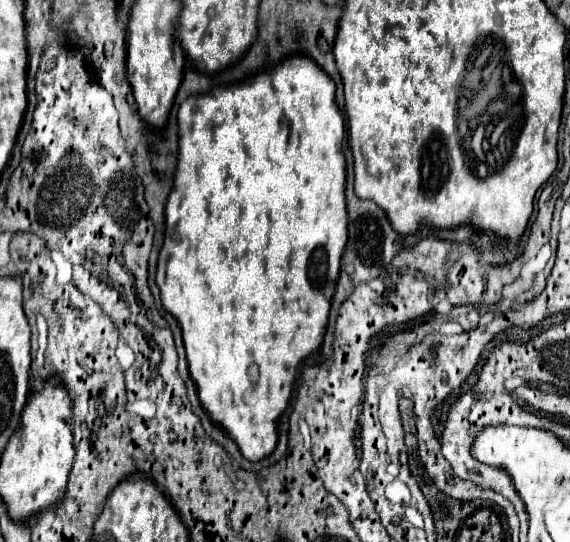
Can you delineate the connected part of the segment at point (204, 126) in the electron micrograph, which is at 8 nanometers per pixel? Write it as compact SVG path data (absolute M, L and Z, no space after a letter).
M294 56L258 73L236 87L226 87L217 95L214 92L188 97L179 107L179 154L174 175L174 191L166 203L166 239L158 259L158 287L162 295L162 305L178 319L182 327L188 369L198 387L198 399L204 411L214 423L218 423L230 439L240 447L248 461L260 461L270 455L278 443L278 419L284 413L290 393L296 381L298 365L304 357L316 351L326 333L328 313L332 305L332 295L336 291L336 281L340 273L340 259L344 255L344 245L348 241L348 213L346 213L346 157L344 157L344 119L334 101L336 85L332 79L307 56Z

